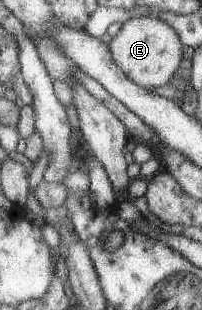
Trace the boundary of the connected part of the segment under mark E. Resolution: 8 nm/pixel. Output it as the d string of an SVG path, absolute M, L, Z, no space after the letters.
M153 17L129 19L111 38L109 46L118 67L122 67L122 71L125 71L134 83L153 91L170 83L170 79L178 73L184 55L184 44L177 29Z

